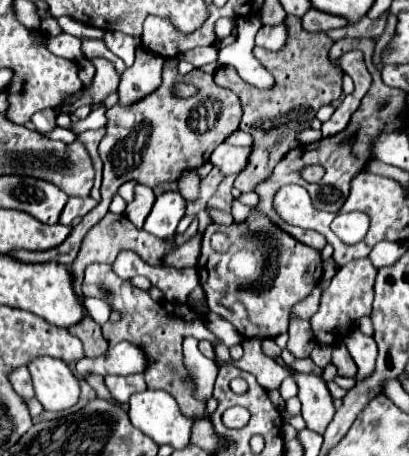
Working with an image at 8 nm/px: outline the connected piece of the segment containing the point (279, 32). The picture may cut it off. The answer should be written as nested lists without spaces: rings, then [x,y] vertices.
[[[263,25],[259,31],[257,31],[257,39],[255,43],[259,47],[265,47],[269,51],[281,51],[287,43],[287,25]]]

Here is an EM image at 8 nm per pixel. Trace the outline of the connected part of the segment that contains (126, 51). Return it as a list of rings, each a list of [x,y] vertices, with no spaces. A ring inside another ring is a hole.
[[[105,31],[103,41],[115,55],[119,55],[125,61],[127,67],[133,65],[135,51],[141,45],[141,39],[137,35],[127,35],[127,33],[121,33],[121,31]]]

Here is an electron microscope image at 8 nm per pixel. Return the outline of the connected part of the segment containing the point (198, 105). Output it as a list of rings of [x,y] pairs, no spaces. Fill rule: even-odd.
[[[167,61],[163,67],[163,83],[143,101],[133,107],[113,107],[107,113],[107,133],[99,143],[99,155],[103,161],[103,185],[101,185],[101,201],[95,209],[91,209],[79,225],[75,225],[69,237],[47,251],[9,251],[9,255],[21,263],[47,263],[57,261],[63,265],[71,265],[75,259],[83,235],[99,223],[111,203],[111,197],[125,181],[139,181],[147,187],[155,187],[159,183],[179,181],[185,171],[199,169],[211,155],[211,151],[223,143],[239,125],[241,103],[239,97],[219,87],[213,81],[213,73],[205,73],[201,69],[193,69],[187,75],[179,75],[175,63]],[[175,83],[189,83],[197,87],[197,95],[179,97],[175,95]]]

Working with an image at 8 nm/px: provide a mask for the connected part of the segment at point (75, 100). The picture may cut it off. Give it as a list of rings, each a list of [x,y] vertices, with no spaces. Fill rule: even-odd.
[[[93,57],[89,59],[95,67],[95,79],[91,83],[91,87],[79,91],[77,95],[72,95],[65,99],[65,105],[61,107],[63,111],[69,111],[73,113],[79,105],[97,105],[101,103],[107,95],[115,93],[117,91],[117,85],[119,85],[119,79],[121,75],[115,71],[113,63],[103,59],[103,57]]]

